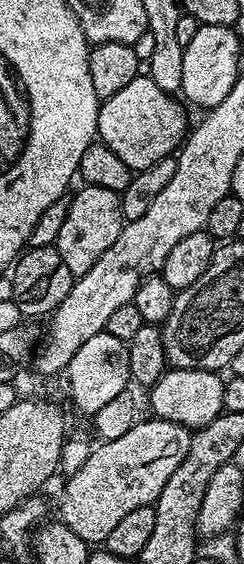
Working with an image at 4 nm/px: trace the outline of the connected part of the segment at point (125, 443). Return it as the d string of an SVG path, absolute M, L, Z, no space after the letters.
M160 417L147 419L137 421L120 438L95 445L84 465L67 477L59 519L89 544L103 543L127 514L140 506L153 505L189 450L189 429Z

